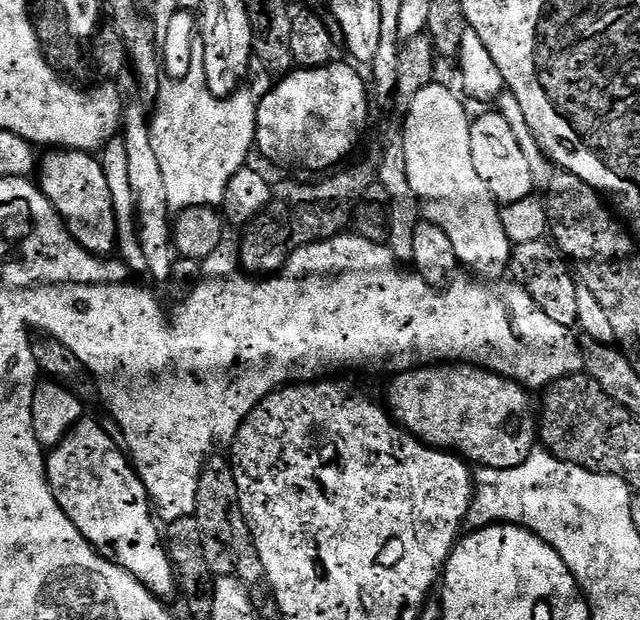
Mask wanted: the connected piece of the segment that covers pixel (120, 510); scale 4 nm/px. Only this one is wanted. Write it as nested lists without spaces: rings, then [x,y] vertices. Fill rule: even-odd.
[[[88,422],[77,423],[58,446],[51,448],[46,459],[50,489],[58,505],[64,508],[66,517],[70,517],[72,524],[90,540],[93,547],[112,547],[111,554],[120,566],[136,576],[150,594],[161,601],[168,601],[168,598],[178,591],[178,579],[174,574],[174,564],[162,542],[161,528],[159,531],[152,520],[154,507],[148,498],[148,490],[136,474],[136,469],[132,466],[129,456],[122,450],[121,444],[117,440],[116,444],[98,424]]]

